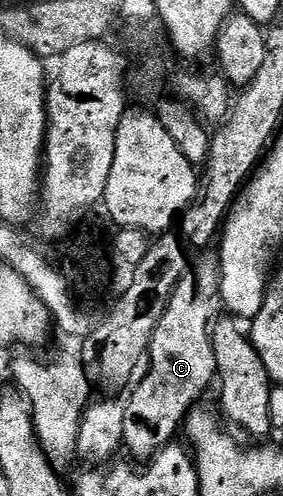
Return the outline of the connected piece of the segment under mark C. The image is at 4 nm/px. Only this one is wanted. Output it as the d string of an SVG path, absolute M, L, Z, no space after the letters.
M213 256L210 257L204 258L199 265L197 262L192 272L182 277L172 291L168 307L152 331L146 374L144 369L142 382L140 377L133 386L135 389L130 401L125 402L122 445L135 457L135 462L145 463L171 444L186 409L192 408L194 401L201 399L202 392L210 384L215 384L218 368L210 334L219 316L218 309L220 313L223 304L222 298L218 296L218 262Z

